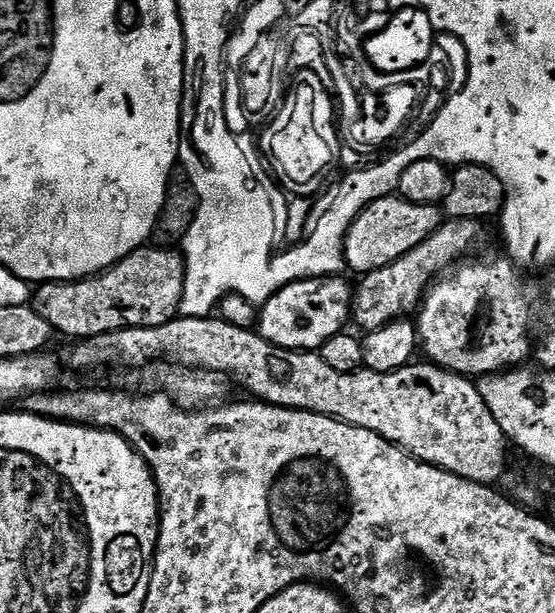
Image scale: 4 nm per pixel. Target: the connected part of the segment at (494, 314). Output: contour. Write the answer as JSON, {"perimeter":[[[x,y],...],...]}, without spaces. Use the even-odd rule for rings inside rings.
{"perimeter":[[[508,257],[505,258],[497,258],[494,262],[470,261],[468,264],[458,265],[426,293],[415,318],[415,329],[419,335],[420,349],[423,354],[425,350],[429,357],[426,359],[432,365],[480,380],[490,374],[500,374],[516,368],[530,357],[529,294],[525,291],[525,282],[521,279],[520,272],[516,270],[518,267]]]}

